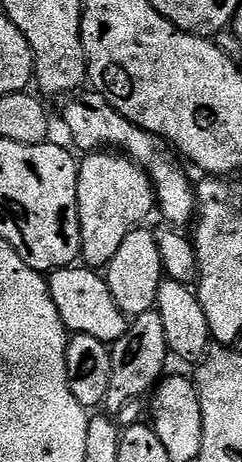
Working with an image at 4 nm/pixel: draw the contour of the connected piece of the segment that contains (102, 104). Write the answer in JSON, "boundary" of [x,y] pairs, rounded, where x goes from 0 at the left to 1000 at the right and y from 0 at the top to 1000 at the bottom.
{"boundary":[[[314,197],[277,212],[264,227],[264,271],[298,294],[293,312],[318,325],[380,327],[401,318],[459,318],[508,327],[537,346],[562,351],[612,385],[628,390],[628,407],[645,420],[653,461],[682,470],[690,485],[711,491],[760,491],[777,476],[789,481],[818,461],[818,426],[802,416],[802,392],[760,377],[760,366],[727,357],[736,340],[682,307],[636,288],[607,288],[566,271],[545,268],[500,238],[475,236],[446,221],[426,199],[347,201]]]}

